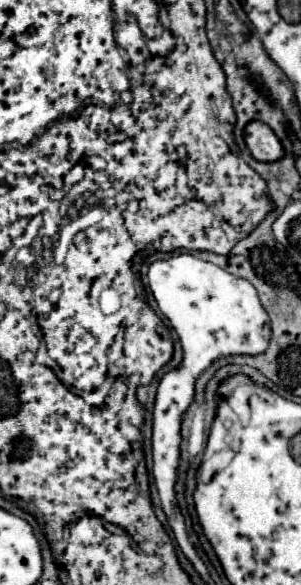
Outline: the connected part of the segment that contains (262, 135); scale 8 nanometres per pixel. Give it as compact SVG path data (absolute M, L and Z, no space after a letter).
M251 122L245 128L245 142L247 142L247 148L251 150L253 158L257 158L259 162L277 162L277 158L281 158L281 154L285 154L279 138L263 122Z

